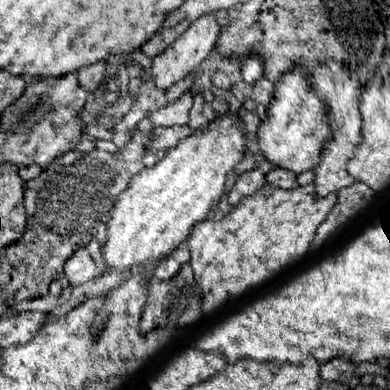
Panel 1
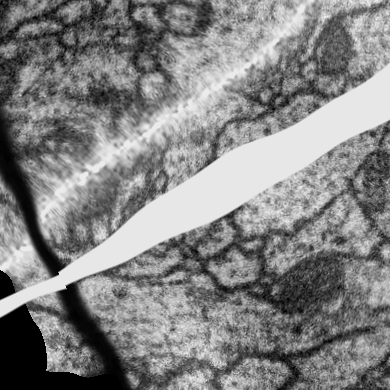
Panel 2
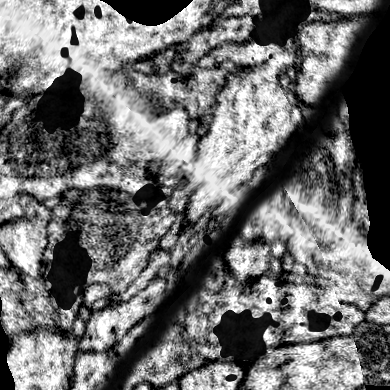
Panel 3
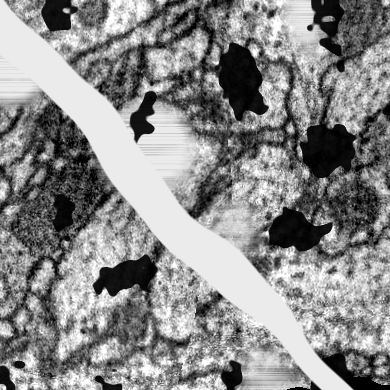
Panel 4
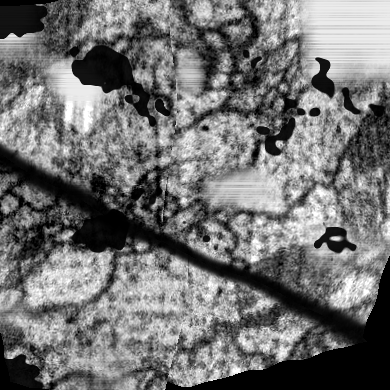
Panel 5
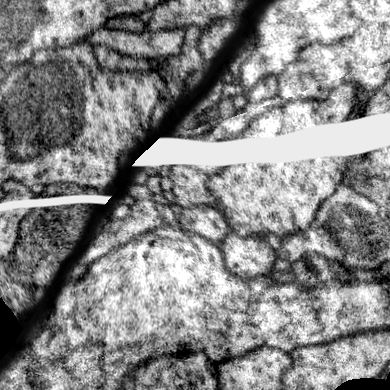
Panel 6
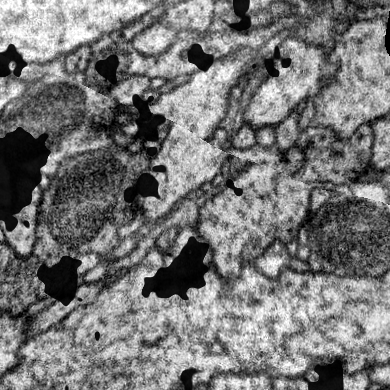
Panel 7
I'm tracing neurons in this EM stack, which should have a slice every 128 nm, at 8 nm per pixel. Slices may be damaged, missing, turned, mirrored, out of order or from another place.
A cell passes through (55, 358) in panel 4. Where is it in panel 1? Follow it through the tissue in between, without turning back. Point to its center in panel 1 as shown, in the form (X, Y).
(154, 220)

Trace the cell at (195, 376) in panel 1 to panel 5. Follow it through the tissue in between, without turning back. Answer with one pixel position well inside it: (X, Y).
(278, 338)

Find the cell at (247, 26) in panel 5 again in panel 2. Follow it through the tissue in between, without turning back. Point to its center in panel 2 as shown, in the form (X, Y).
(179, 17)

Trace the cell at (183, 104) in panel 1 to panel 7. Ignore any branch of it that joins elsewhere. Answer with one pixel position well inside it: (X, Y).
(127, 93)

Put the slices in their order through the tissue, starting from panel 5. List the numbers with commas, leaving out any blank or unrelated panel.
5, 2, 6, 3, 7, 1, 4

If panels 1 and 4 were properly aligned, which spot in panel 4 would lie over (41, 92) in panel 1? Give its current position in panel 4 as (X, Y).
(29, 117)

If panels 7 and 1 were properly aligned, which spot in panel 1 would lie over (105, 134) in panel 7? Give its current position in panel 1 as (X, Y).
(92, 140)

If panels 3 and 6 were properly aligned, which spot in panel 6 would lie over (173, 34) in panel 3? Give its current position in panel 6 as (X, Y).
(146, 5)

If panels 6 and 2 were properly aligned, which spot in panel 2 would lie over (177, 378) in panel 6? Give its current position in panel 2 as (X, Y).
(174, 387)

